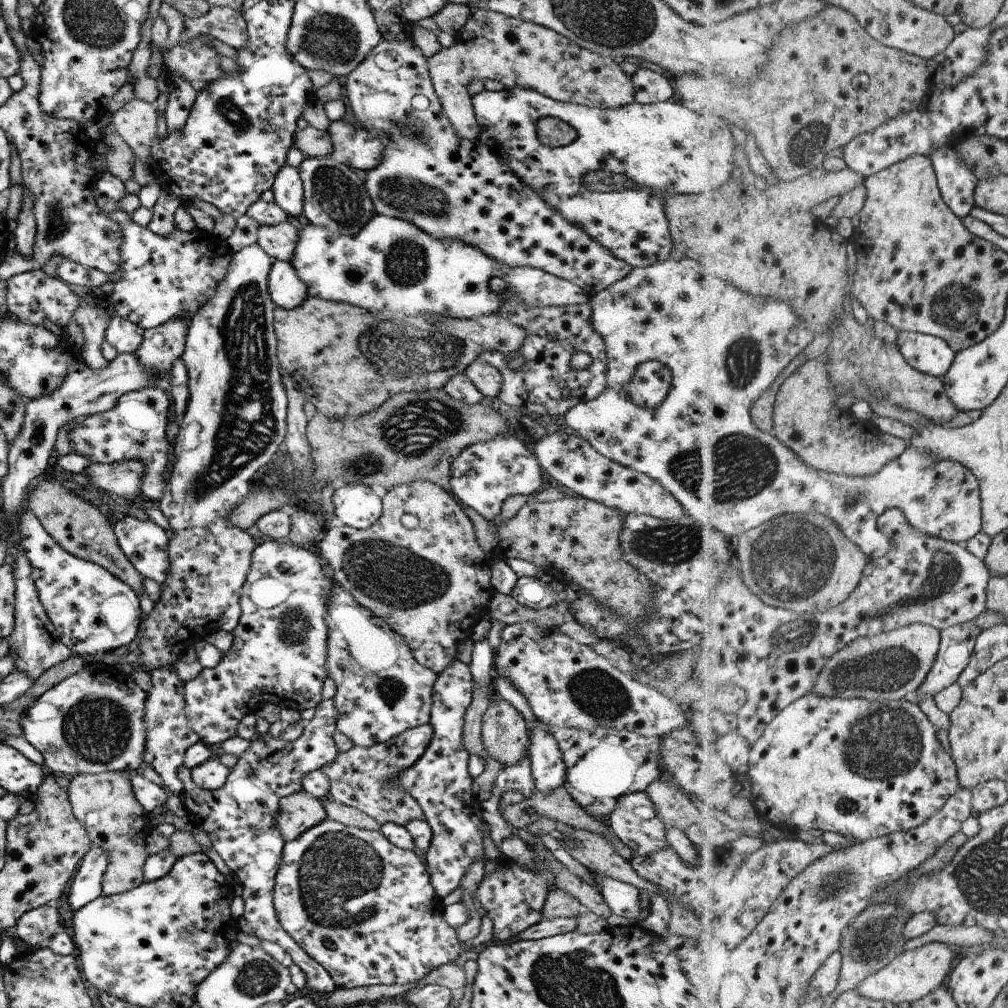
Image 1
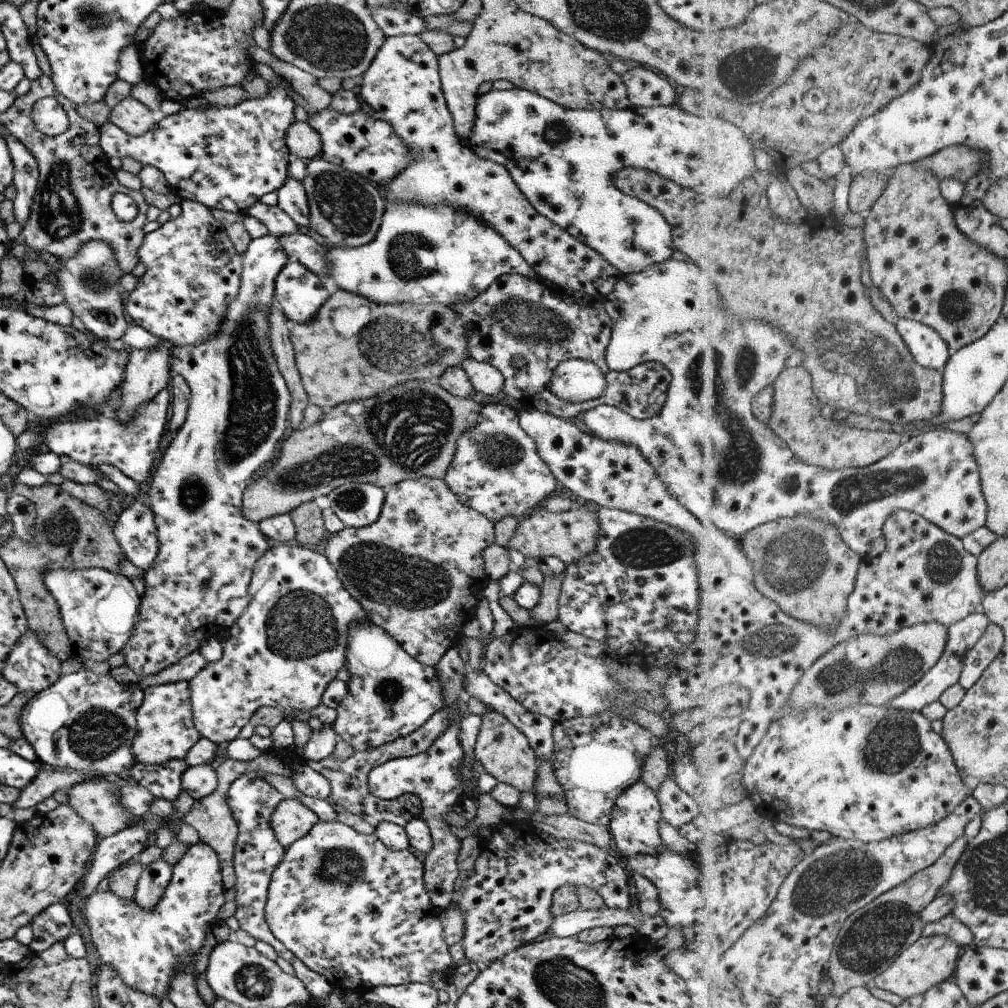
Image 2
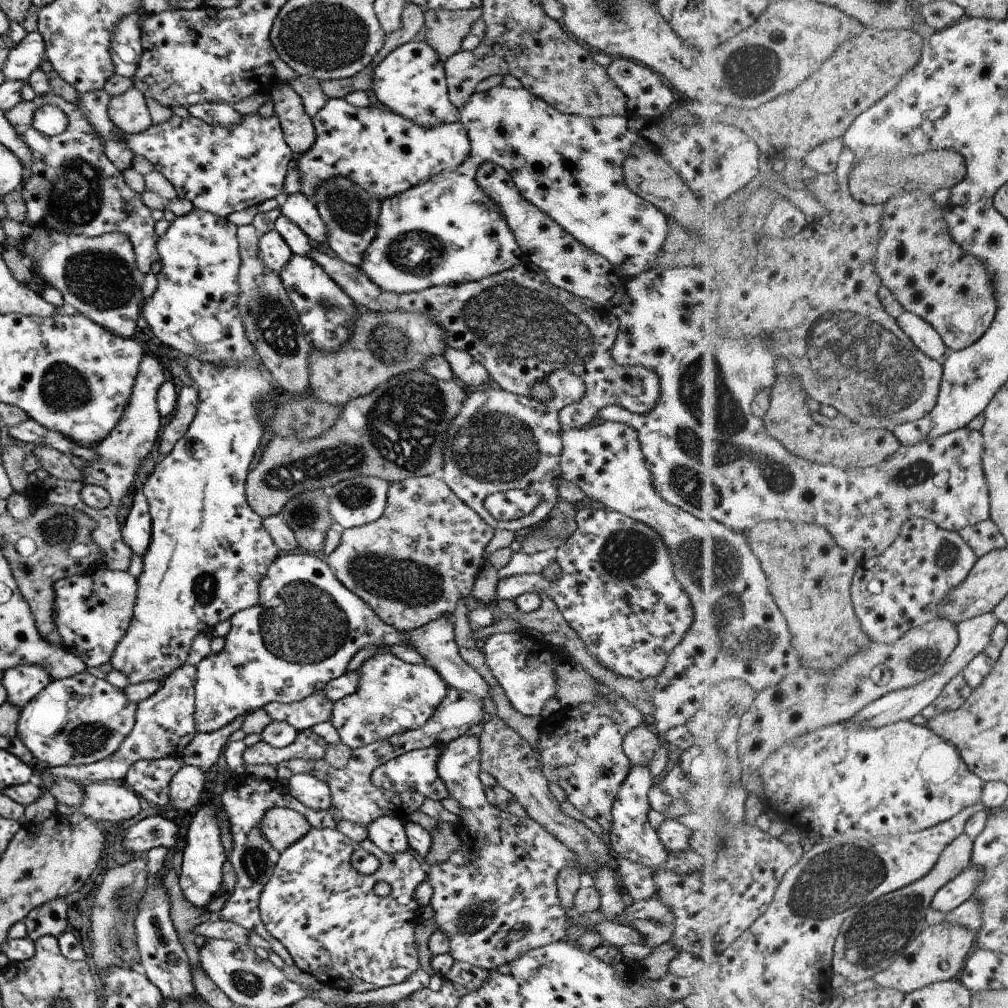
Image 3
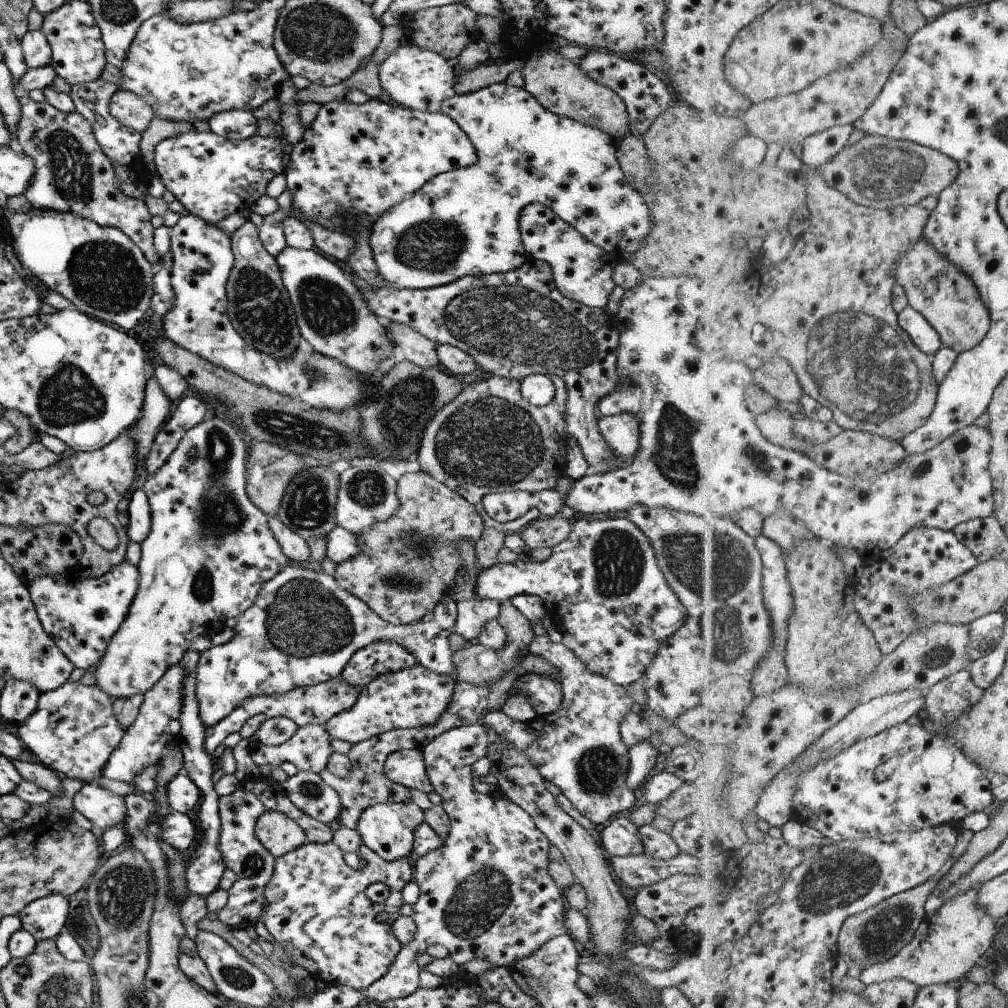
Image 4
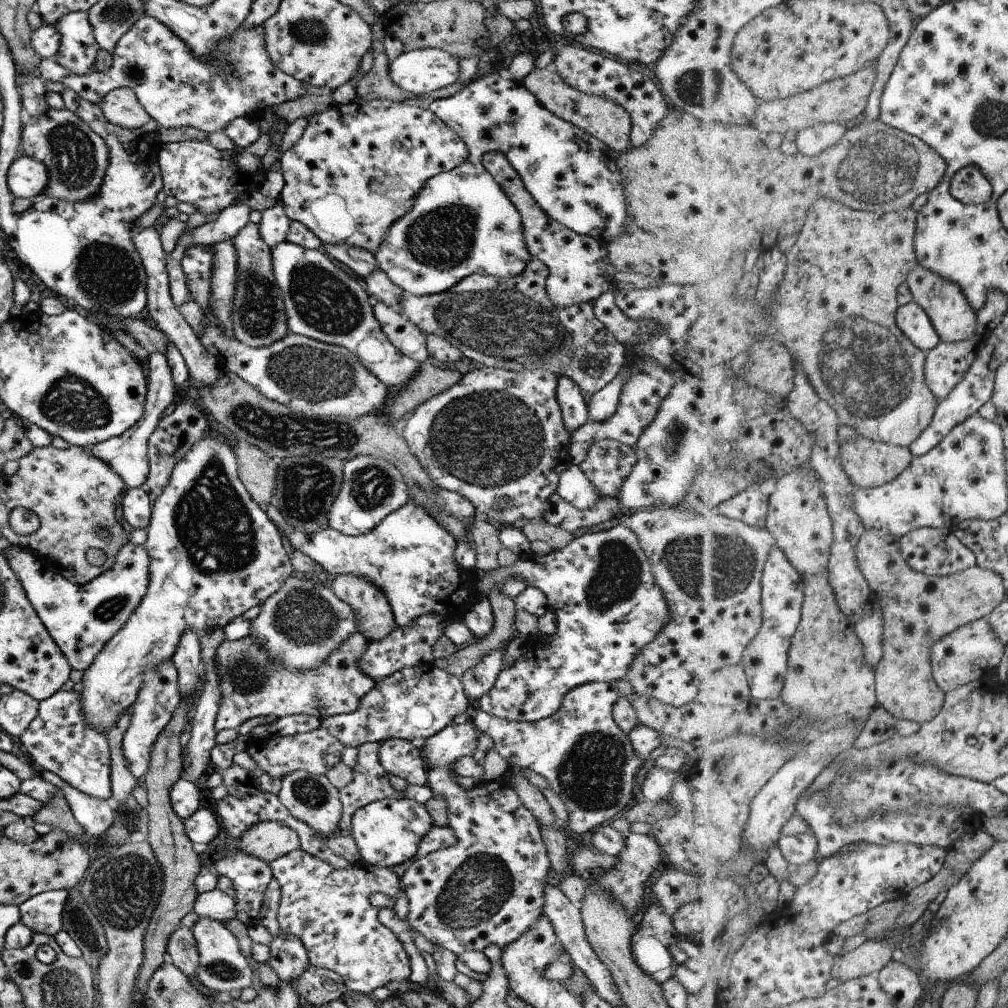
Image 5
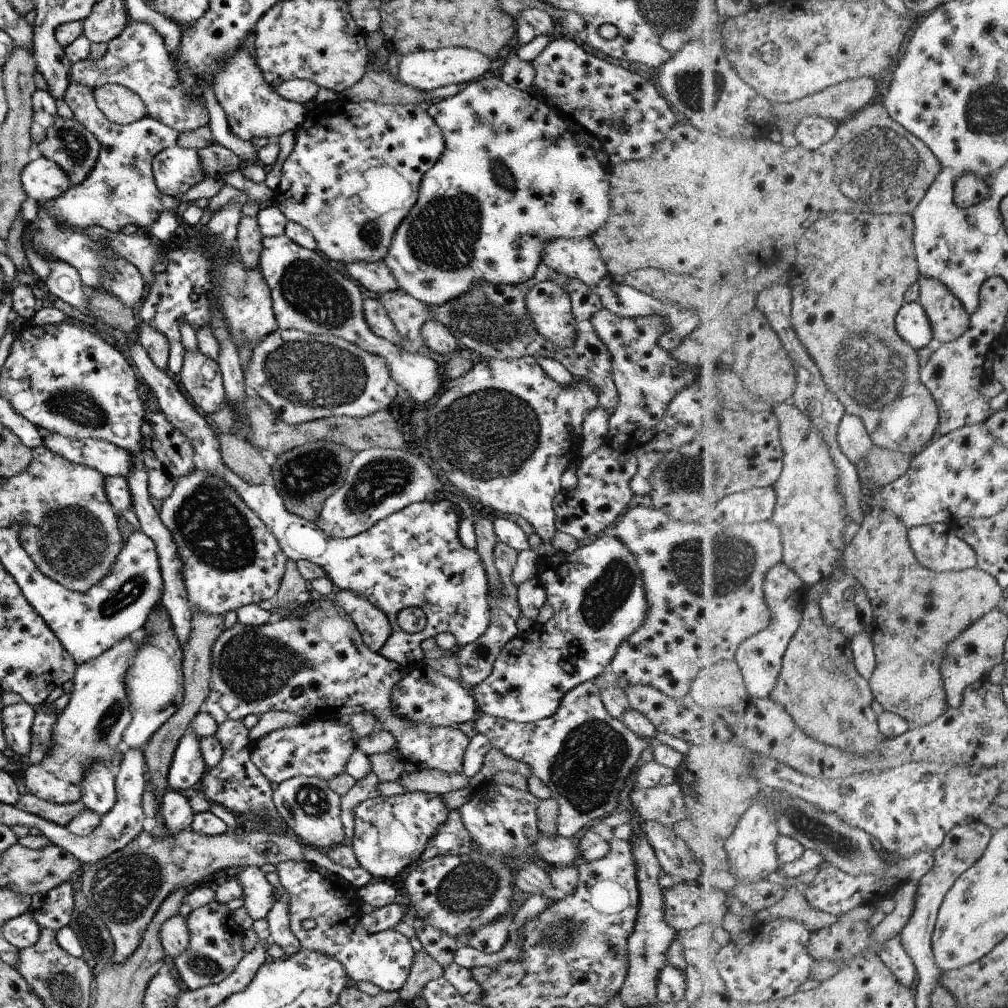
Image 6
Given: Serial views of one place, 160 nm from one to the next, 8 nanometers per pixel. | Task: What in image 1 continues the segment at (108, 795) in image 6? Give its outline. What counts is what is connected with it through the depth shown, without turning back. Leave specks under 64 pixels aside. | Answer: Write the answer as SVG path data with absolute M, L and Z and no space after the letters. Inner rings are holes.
M103 664L85 665L79 672L64 678L59 683L53 685L51 688L38 696L34 703L26 708L20 718L20 727L22 730L22 737L33 747L39 754L41 754L43 762L54 775L71 774L71 776L82 774L97 774L107 771L129 771L137 770L141 766L143 760L142 754L144 753L144 740L145 731L142 721L144 704L146 699L146 691L139 688L131 676L119 667L109 667Z

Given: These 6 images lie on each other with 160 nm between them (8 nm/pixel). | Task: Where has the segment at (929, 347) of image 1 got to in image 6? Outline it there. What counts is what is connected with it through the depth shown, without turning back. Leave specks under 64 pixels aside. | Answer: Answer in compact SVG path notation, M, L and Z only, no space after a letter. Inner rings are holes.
M918 300L904 303L896 316L896 327L903 340L918 351L929 345L937 345L930 316Z

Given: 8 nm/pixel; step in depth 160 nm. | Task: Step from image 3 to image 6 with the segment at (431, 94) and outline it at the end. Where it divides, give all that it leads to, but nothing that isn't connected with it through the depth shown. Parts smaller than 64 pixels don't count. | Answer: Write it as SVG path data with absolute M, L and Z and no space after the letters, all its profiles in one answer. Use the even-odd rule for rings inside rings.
M441 47L416 51L398 59L398 76L402 84L409 84L418 91L433 90L447 84L465 84L489 74L489 57L467 47Z

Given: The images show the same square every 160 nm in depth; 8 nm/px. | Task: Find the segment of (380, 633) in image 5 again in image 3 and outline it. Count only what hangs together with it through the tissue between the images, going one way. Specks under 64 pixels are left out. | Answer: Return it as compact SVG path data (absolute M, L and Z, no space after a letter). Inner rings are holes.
M425 475L422 477L407 477L406 479L388 484L386 492L386 503L383 514L374 521L368 522L358 527L342 529L339 543L336 548L324 560L333 576L353 594L356 594L368 607L389 626L397 631L410 631L420 627L429 621L439 618L439 616L452 616L453 609L457 606L457 601L467 596L471 592L473 581L475 580L482 565L482 554L485 545L493 536L493 529L487 526L475 511L472 511L464 502L461 502L451 489L438 477L438 475Z

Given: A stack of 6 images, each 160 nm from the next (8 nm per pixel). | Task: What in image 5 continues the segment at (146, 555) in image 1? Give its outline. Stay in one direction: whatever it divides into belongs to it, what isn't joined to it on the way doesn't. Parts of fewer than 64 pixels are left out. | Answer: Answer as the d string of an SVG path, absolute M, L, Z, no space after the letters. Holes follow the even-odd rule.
M144 487L125 489L121 500L122 514L131 528L145 529L151 512L151 494Z

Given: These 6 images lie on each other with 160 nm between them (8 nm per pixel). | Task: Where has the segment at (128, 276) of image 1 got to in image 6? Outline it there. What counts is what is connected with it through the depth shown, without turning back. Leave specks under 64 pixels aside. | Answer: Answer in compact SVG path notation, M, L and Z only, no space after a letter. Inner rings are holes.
M277 329L270 332L269 335L264 336L261 342L254 346L251 350L249 360L243 366L243 378L244 386L249 386L255 390L257 396L264 400L265 403L271 407L271 410L282 420L283 423L288 425L298 425L309 421L324 419L327 417L364 417L373 412L389 408L394 396L396 394L396 388L394 380L391 378L389 369L386 367L386 362L383 357L376 355L375 353L367 352L361 347L355 346L346 340L334 337L333 335L312 335L297 329Z

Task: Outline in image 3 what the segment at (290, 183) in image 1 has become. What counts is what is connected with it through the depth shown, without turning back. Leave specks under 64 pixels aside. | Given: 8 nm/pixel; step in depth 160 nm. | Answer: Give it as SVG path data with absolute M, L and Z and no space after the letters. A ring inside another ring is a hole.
M299 192L287 195L284 204L278 207L281 216L298 226L311 242L326 242L327 227L323 224L313 202L305 198L305 195Z

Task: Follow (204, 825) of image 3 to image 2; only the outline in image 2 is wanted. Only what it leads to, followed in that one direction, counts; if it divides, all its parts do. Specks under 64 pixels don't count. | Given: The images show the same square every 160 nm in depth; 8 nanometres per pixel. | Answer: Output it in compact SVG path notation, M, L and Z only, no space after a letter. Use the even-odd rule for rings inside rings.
M199 841L196 844L189 845L187 850L183 853L183 856L179 859L177 864L172 866L172 875L165 887L164 893L161 895L161 898L157 901L157 904L150 910L145 911L141 907L136 905L136 902L129 899L125 900L115 896L111 891L105 892L94 892L84 904L84 919L90 934L91 942L93 943L94 949L97 951L97 956L100 958L102 964L108 964L121 978L122 981L129 986L129 988L138 990L139 992L144 992L153 996L156 996L159 1000L165 997L167 989L170 987L169 981L171 975L174 975L175 971L178 971L178 968L181 965L186 965L187 963L193 964L192 957L195 955L199 947L203 944L203 936L205 934L205 926L210 927L210 932L212 927L217 924L219 921L215 921L215 915L217 910L224 903L223 893L225 888L222 886L222 878L218 865L218 858L215 854L215 851L205 843Z

